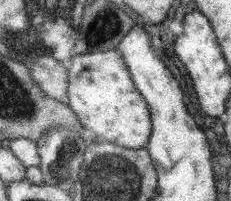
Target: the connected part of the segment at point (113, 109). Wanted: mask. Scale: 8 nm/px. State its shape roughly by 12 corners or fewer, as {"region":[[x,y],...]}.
{"region":[[113,49],[71,56],[68,105],[109,144],[147,147],[150,110]]}

